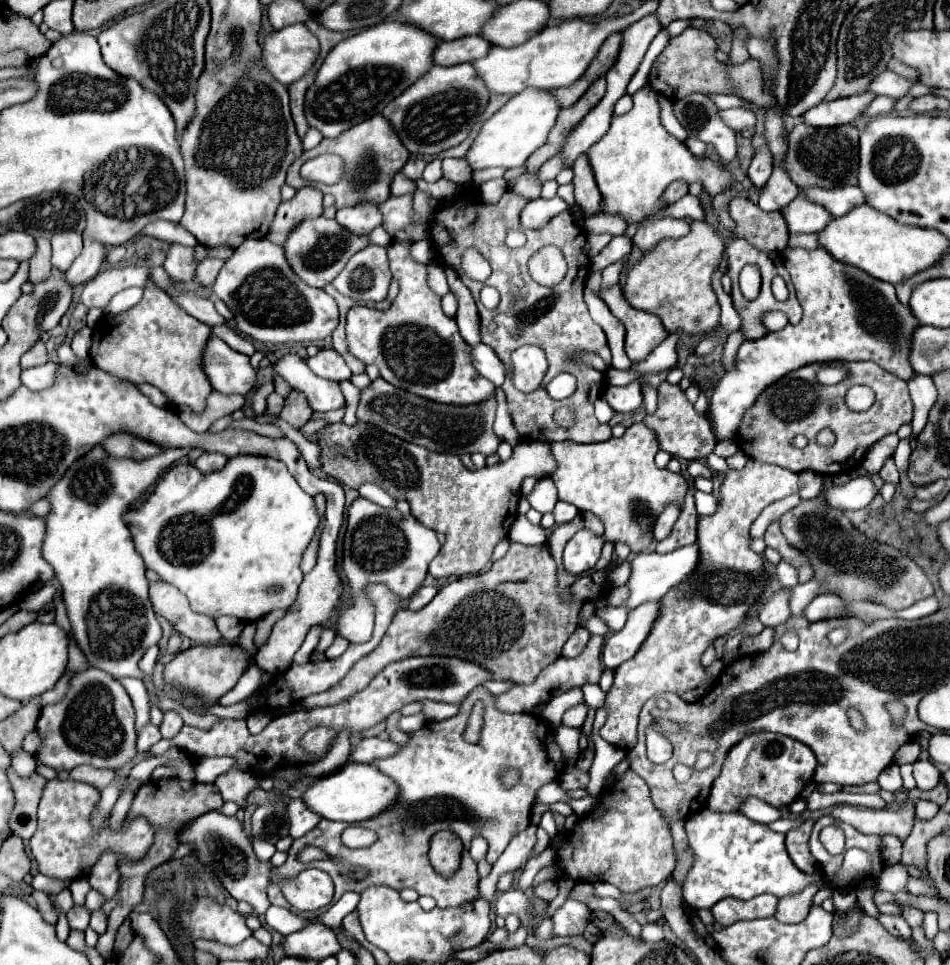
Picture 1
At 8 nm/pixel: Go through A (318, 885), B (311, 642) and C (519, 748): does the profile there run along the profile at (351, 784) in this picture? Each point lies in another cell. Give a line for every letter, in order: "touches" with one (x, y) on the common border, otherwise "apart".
A: apart
B: apart
C: touches (392, 801)

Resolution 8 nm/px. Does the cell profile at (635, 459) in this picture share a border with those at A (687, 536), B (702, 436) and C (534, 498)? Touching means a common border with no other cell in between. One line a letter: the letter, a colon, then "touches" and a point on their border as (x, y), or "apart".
A: touches (685, 498)
B: touches (653, 433)
C: touches (555, 487)

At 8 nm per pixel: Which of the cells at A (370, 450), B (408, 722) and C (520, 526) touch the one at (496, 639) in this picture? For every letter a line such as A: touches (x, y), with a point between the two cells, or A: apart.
A: touches (473, 574)
B: apart
C: touches (528, 545)

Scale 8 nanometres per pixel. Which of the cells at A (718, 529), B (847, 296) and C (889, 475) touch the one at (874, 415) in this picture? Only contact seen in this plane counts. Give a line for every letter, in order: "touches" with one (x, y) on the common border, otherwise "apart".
A: touches (774, 464)
B: touches (767, 386)
C: apart

